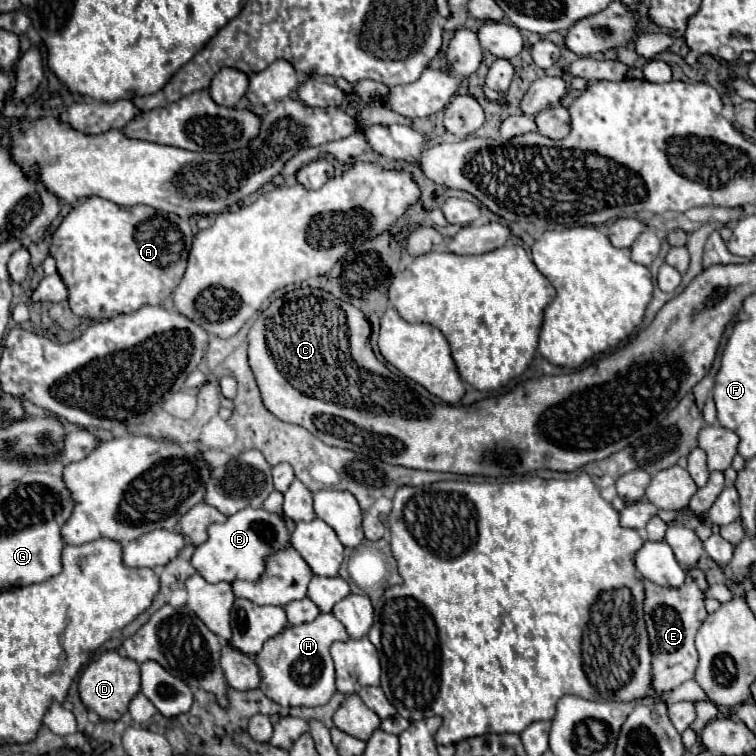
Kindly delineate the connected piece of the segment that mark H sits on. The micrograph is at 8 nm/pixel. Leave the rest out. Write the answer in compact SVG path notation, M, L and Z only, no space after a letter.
M321 613L315 621L297 627L287 627L279 635L265 641L263 649L255 655L261 671L261 691L283 707L319 707L325 705L335 687L335 667L329 647L335 641L347 641L349 635L339 619Z

